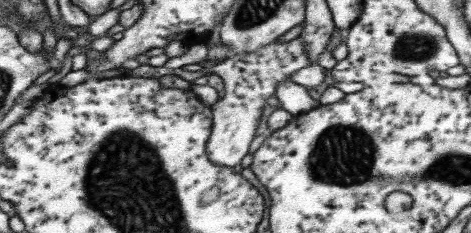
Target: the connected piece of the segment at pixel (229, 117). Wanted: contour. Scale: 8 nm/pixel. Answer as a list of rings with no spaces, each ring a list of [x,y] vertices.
[[[292,38],[285,42],[270,42],[267,46],[250,53],[233,54],[232,57],[224,58],[222,62],[212,66],[210,73],[220,77],[224,94],[216,100],[216,103],[211,105],[212,123],[206,146],[204,146],[204,153],[206,153],[208,162],[212,165],[227,168],[240,164],[241,159],[248,154],[248,147],[254,139],[264,101],[270,95],[275,95],[277,83],[288,80],[295,71],[310,64],[311,61],[309,55],[305,52],[303,41],[300,38]]]

